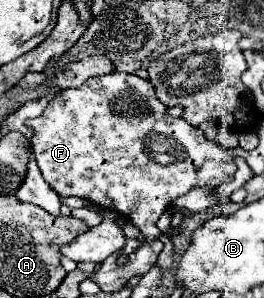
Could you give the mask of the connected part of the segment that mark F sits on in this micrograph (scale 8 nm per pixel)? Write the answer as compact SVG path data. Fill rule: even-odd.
M111 72L93 76L75 90L63 90L45 106L43 114L31 118L27 126L33 128L33 154L41 174L61 198L79 196L115 210L137 226L147 242L161 236L155 222L177 196L187 194L195 186L219 188L229 182L237 170L233 158L219 146L219 142L209 142L201 128L189 126L183 118L169 118L167 108L155 98L153 86L137 74Z

